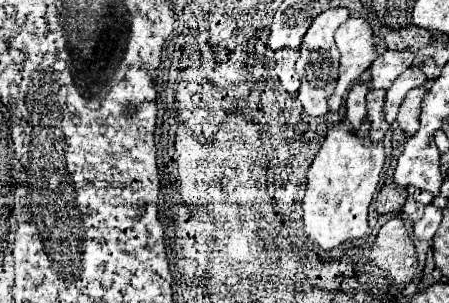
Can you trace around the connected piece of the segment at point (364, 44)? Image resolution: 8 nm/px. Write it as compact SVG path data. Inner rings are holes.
M348 18L336 30L336 46L340 50L340 68L338 82L334 94L328 98L330 112L338 112L344 96L350 88L360 80L360 76L368 70L372 60L376 58L372 28L362 18Z

